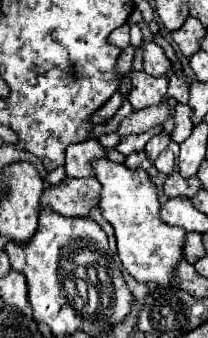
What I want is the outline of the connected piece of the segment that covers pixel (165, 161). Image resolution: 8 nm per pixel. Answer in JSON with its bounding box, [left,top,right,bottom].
[154,149,174,175]

